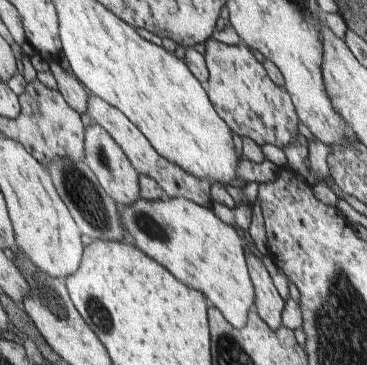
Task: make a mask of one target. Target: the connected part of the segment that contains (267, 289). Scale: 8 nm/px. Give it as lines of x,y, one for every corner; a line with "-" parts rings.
246,245
248,268
252,274
252,280
256,287
256,312
265,320
265,324
273,330
279,330
283,324
283,310
285,300
281,298
277,286
273,284
273,278
265,264
261,262
261,256
256,253
253,245

